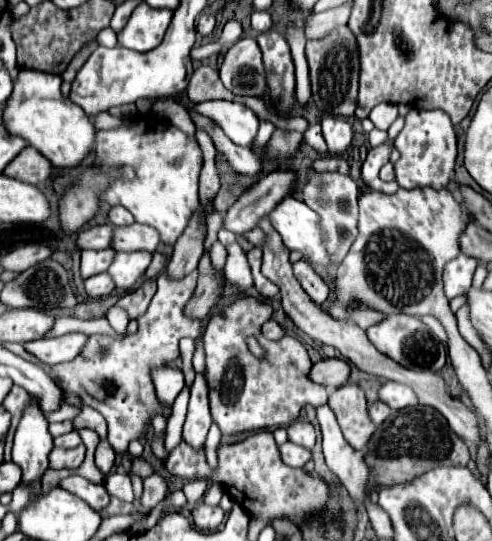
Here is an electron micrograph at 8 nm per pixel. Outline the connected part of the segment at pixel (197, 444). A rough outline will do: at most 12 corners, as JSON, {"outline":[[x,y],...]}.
{"outline":[[202,373],[190,389],[184,441],[202,449],[212,425]]}

